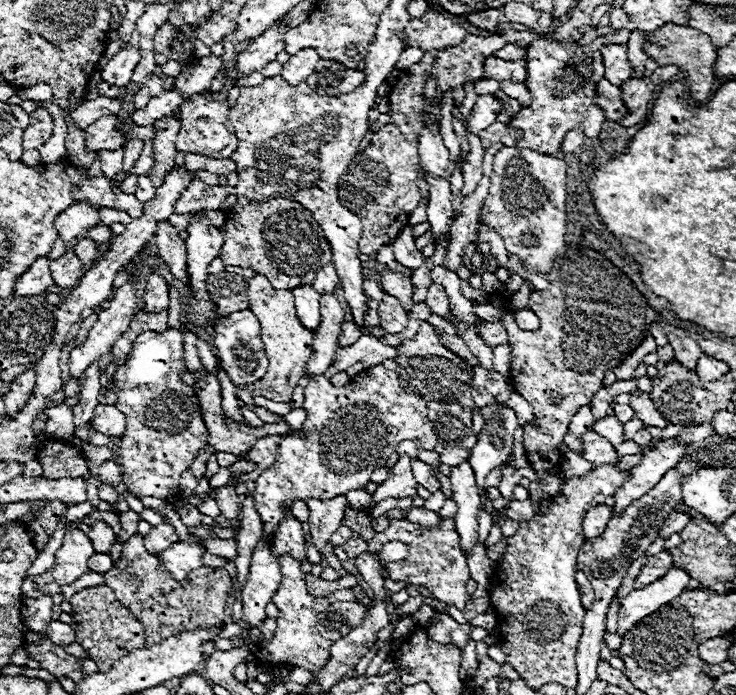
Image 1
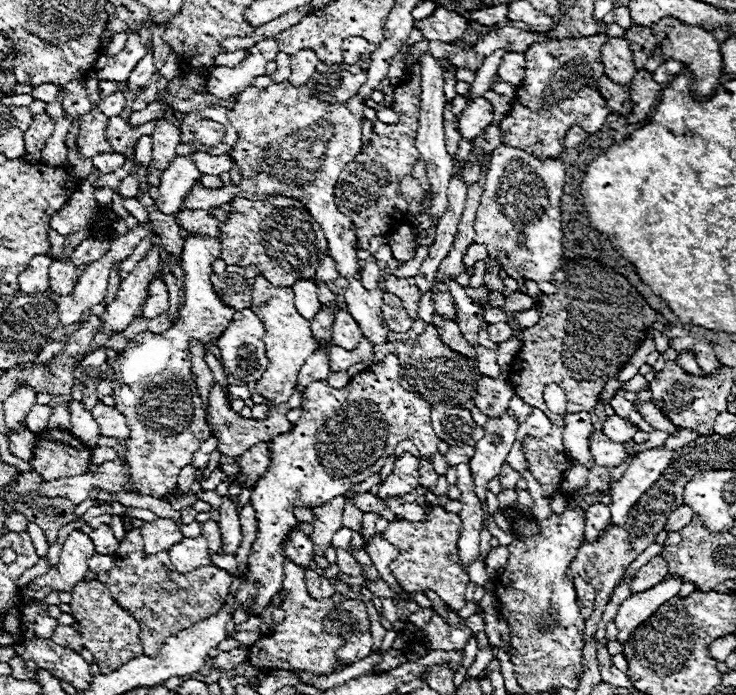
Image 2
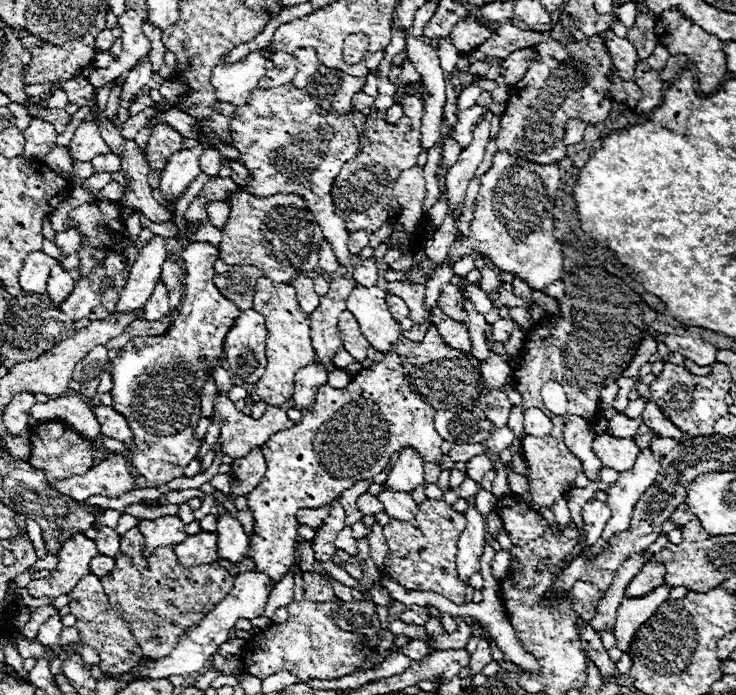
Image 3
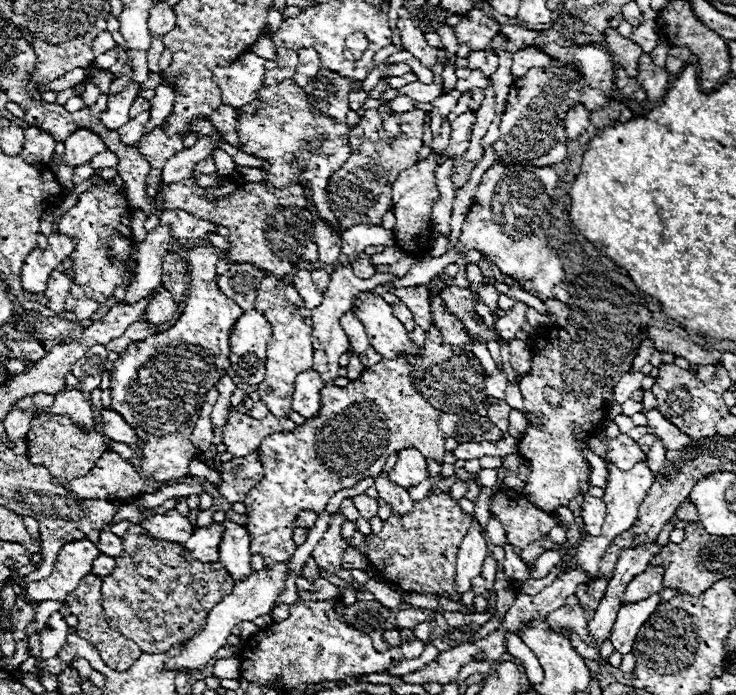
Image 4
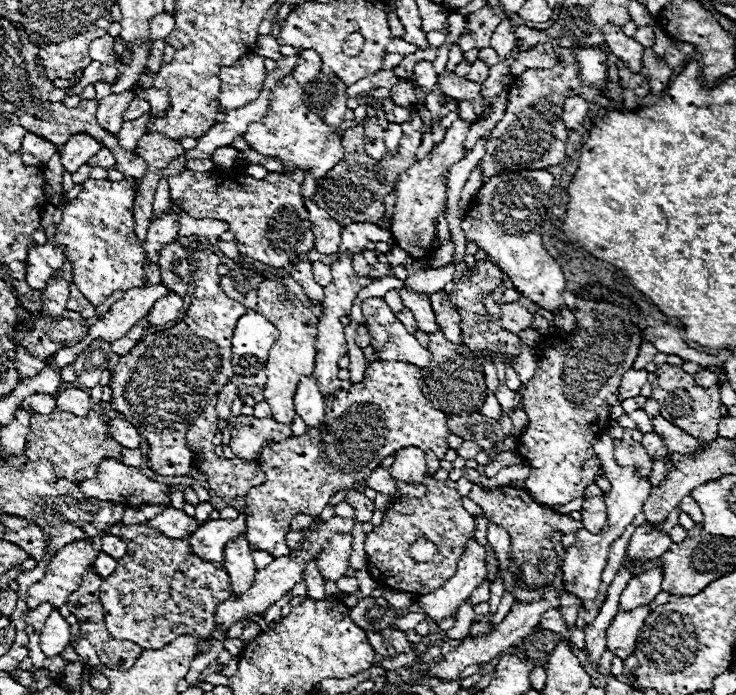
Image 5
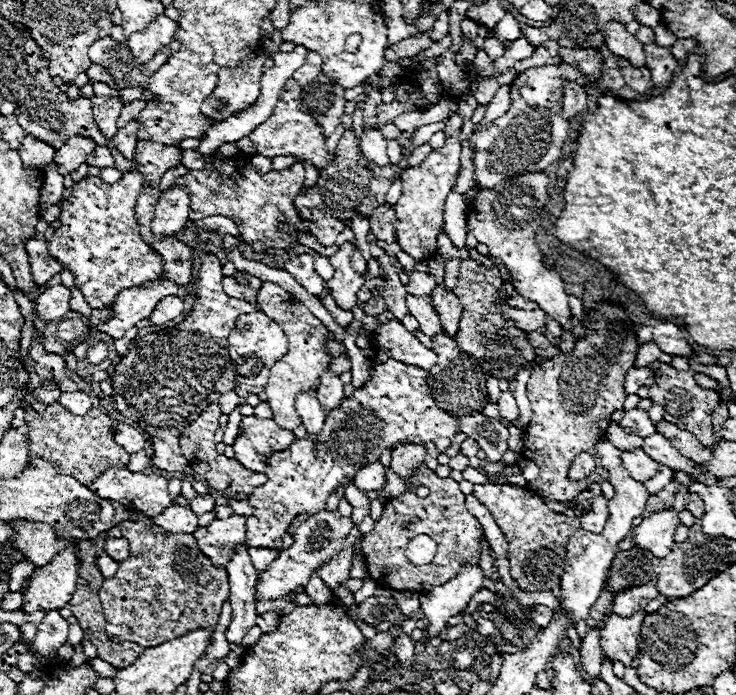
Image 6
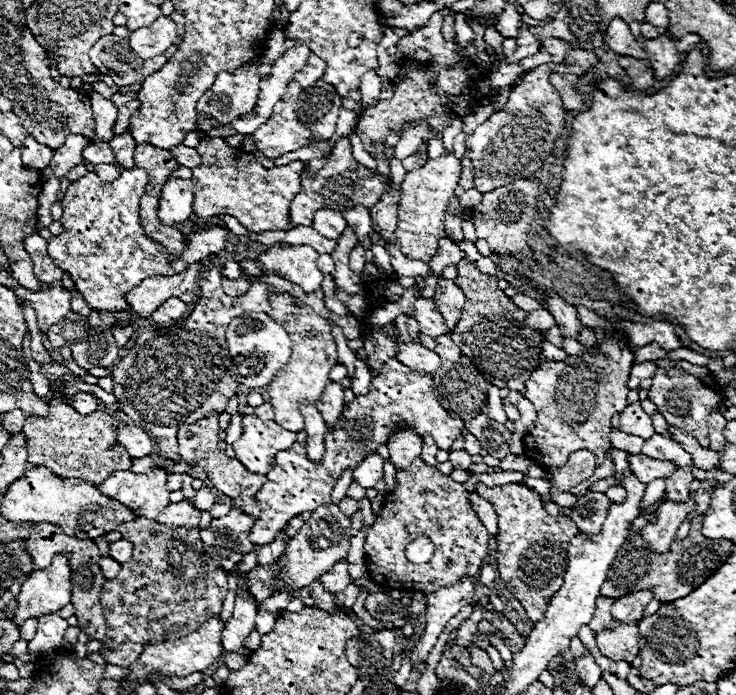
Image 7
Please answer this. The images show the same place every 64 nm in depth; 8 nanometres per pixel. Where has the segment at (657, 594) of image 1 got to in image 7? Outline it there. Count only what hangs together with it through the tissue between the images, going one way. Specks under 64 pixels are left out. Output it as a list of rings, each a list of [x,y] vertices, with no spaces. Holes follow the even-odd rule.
[[[614,622],[612,628],[596,634],[598,650],[614,662],[618,662],[618,660],[632,662],[638,656],[638,650],[640,650],[638,642],[640,642],[638,624]]]

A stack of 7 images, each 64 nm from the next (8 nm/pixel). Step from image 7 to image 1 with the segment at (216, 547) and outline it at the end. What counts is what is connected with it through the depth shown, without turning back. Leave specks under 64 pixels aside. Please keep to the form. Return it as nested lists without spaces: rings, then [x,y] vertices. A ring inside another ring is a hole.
[[[188,542],[172,544],[168,550],[160,552],[160,570],[172,574],[174,580],[182,580],[188,572],[202,566],[202,554],[206,550]]]

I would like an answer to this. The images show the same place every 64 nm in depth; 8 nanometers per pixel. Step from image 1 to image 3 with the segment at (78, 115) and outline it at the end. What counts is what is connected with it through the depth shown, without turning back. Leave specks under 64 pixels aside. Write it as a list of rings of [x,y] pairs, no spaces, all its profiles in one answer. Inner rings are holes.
[[[114,85],[110,90],[110,95],[108,98],[108,104],[106,104],[106,110],[104,110],[104,116],[112,116],[118,112],[118,106],[120,106],[120,96],[122,96],[122,86]]]

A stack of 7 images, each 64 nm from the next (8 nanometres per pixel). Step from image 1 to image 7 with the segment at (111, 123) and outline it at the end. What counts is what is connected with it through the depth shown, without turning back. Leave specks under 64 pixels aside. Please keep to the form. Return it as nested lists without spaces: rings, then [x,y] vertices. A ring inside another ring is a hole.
[[[78,134],[68,136],[66,142],[62,144],[62,148],[54,150],[54,158],[48,164],[48,168],[40,170],[42,180],[46,182],[50,176],[58,176],[58,178],[68,176],[68,172],[82,162],[82,152],[88,146],[90,146],[90,140],[86,140],[84,136],[78,136]]]

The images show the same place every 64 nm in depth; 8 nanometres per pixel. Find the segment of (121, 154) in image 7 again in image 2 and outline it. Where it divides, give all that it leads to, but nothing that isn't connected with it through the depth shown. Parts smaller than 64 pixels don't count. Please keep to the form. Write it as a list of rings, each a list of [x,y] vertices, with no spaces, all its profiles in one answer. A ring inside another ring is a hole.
[[[154,100],[154,102],[150,102],[144,110],[132,112],[132,116],[130,116],[128,124],[130,124],[130,126],[142,126],[142,124],[146,124],[146,122],[152,122],[152,120],[162,118],[166,110],[170,110],[170,106],[168,106],[168,104]]]

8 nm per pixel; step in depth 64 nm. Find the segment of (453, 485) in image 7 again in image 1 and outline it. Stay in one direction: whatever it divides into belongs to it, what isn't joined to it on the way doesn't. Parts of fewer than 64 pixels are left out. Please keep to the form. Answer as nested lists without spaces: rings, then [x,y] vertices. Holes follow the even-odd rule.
[[[442,518],[442,520],[446,520],[446,528],[438,528],[438,530],[426,530],[426,528],[406,522],[406,520],[390,520],[390,526],[384,532],[374,536],[374,540],[368,546],[368,552],[374,554],[376,552],[374,548],[380,548],[384,542],[392,542],[392,540],[404,542],[410,548],[408,556],[404,560],[384,564],[390,572],[390,578],[404,580],[406,586],[410,586],[410,584],[426,586],[430,590],[428,598],[444,602],[444,604],[452,604],[458,610],[462,610],[466,606],[466,602],[470,600],[470,596],[466,592],[466,582],[470,580],[470,570],[468,570],[466,554],[460,544],[460,536],[454,530],[454,520],[452,518]],[[424,532],[434,532],[434,534],[424,534]]]

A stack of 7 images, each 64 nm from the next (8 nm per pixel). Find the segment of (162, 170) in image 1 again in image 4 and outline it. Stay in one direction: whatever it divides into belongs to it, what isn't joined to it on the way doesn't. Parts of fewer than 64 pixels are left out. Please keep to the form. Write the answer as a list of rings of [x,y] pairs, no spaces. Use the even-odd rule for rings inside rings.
[[[160,126],[154,128],[150,134],[142,136],[142,140],[138,142],[138,150],[142,152],[142,156],[150,162],[149,175],[147,176],[147,194],[150,198],[154,198],[157,189],[161,183],[161,170],[164,162],[178,150],[182,150],[182,136],[174,134],[168,136]]]

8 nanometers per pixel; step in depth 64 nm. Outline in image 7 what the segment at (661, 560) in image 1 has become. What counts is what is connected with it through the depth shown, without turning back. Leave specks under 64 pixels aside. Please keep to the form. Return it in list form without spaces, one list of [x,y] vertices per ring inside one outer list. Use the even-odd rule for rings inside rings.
[[[642,590],[642,592],[632,592],[632,594],[626,594],[626,596],[618,598],[618,600],[614,600],[614,606],[612,606],[614,620],[624,622],[624,624],[638,622],[642,618],[644,606],[652,598],[654,598],[654,594],[650,590]]]

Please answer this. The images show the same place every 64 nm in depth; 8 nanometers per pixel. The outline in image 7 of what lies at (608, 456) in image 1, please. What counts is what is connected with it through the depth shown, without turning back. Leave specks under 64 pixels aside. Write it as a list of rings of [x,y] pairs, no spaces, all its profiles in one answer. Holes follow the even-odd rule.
[[[630,454],[628,456],[628,468],[640,482],[650,482],[650,480],[656,480],[656,478],[662,478],[662,476],[668,478],[672,472],[678,470],[670,462],[654,460],[654,458],[648,458],[644,454]]]

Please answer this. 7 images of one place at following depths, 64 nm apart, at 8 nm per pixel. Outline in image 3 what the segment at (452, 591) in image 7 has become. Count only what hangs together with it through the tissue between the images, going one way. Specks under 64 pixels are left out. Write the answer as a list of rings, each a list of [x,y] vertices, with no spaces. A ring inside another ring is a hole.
[[[468,498],[466,502],[468,502],[468,508],[464,512],[466,528],[458,540],[458,574],[462,576],[462,580],[468,580],[480,568],[478,560],[486,536],[484,516],[476,510],[474,498]]]

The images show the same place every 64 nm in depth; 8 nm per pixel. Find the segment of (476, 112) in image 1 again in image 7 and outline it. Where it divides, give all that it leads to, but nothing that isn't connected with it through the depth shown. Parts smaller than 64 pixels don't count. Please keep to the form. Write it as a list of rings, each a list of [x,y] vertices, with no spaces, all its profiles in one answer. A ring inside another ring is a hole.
[[[454,150],[444,152],[444,156],[440,158],[428,158],[422,168],[412,170],[404,176],[394,242],[400,246],[402,254],[408,256],[410,260],[422,260],[428,264],[432,256],[438,252],[438,240],[446,238],[444,214],[450,198],[454,196],[458,180],[460,180],[460,160],[456,158]]]

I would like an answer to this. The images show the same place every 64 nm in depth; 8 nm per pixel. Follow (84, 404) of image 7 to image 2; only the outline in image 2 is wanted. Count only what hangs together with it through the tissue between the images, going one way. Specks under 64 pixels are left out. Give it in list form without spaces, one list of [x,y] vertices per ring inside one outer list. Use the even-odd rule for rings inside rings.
[[[68,402],[68,406],[72,414],[72,430],[70,430],[72,436],[86,446],[96,446],[96,438],[100,432],[90,412],[86,412],[80,402]],[[34,404],[32,410],[30,410],[30,414],[26,416],[30,432],[40,434],[42,428],[46,428],[48,418],[50,418],[50,406],[46,406],[46,404]]]

